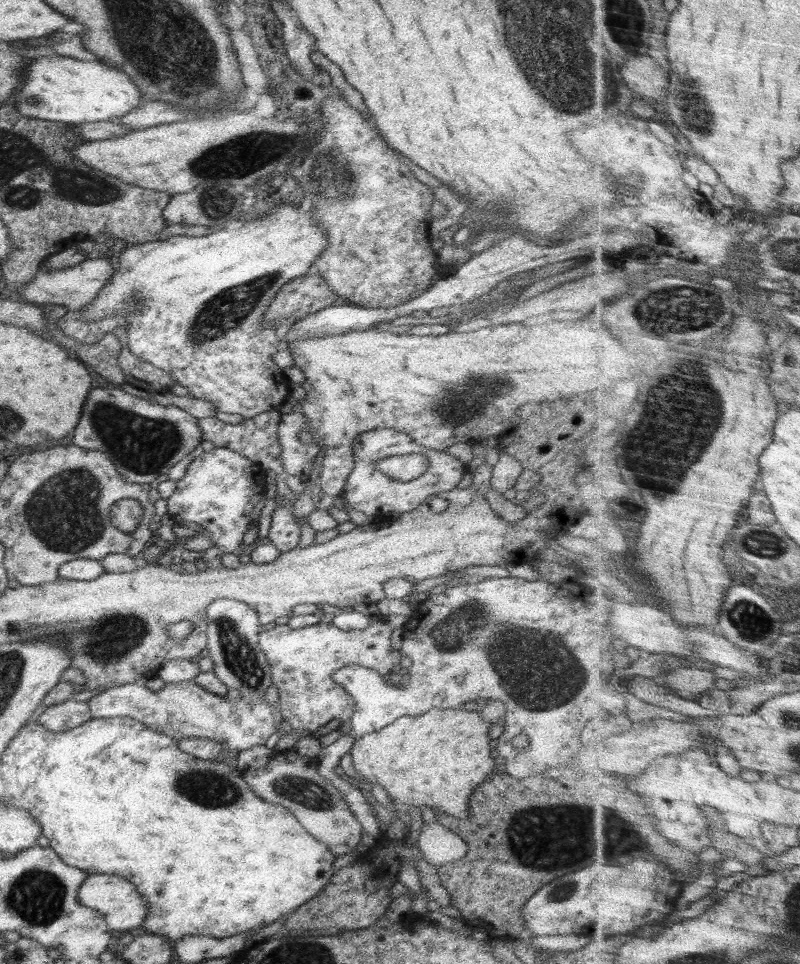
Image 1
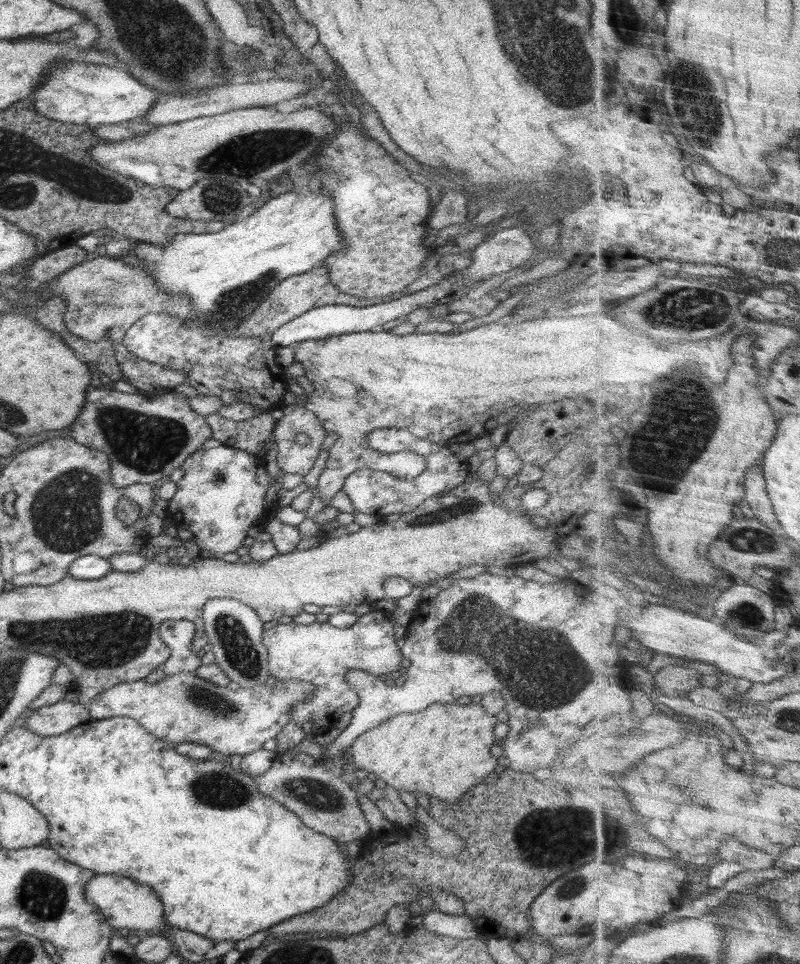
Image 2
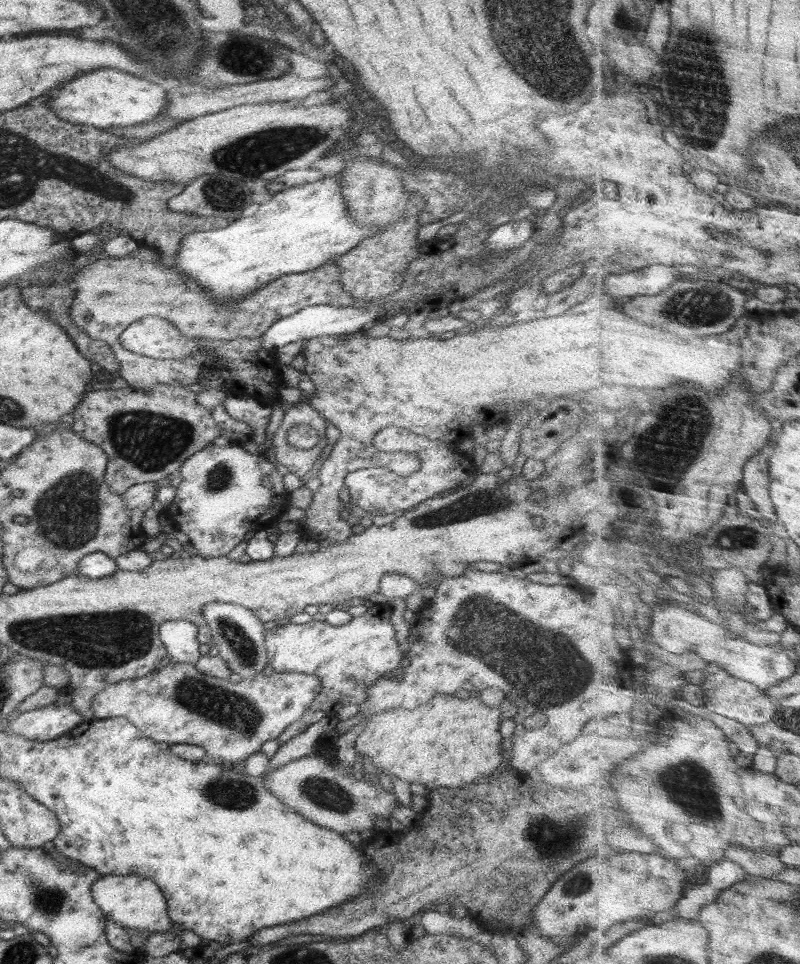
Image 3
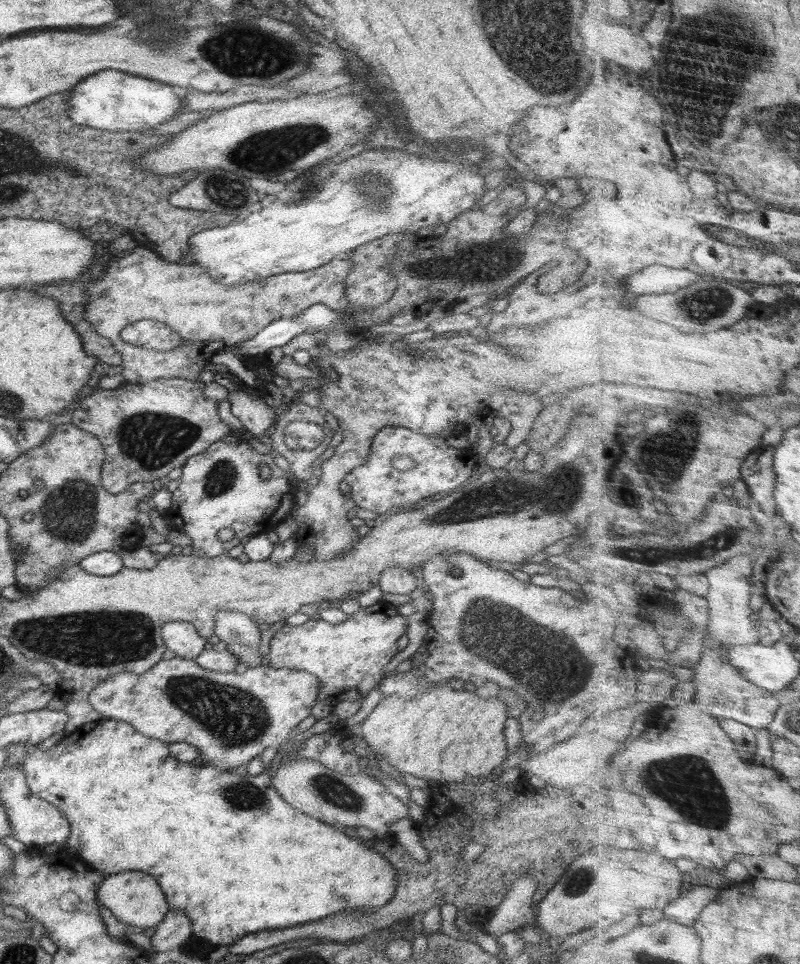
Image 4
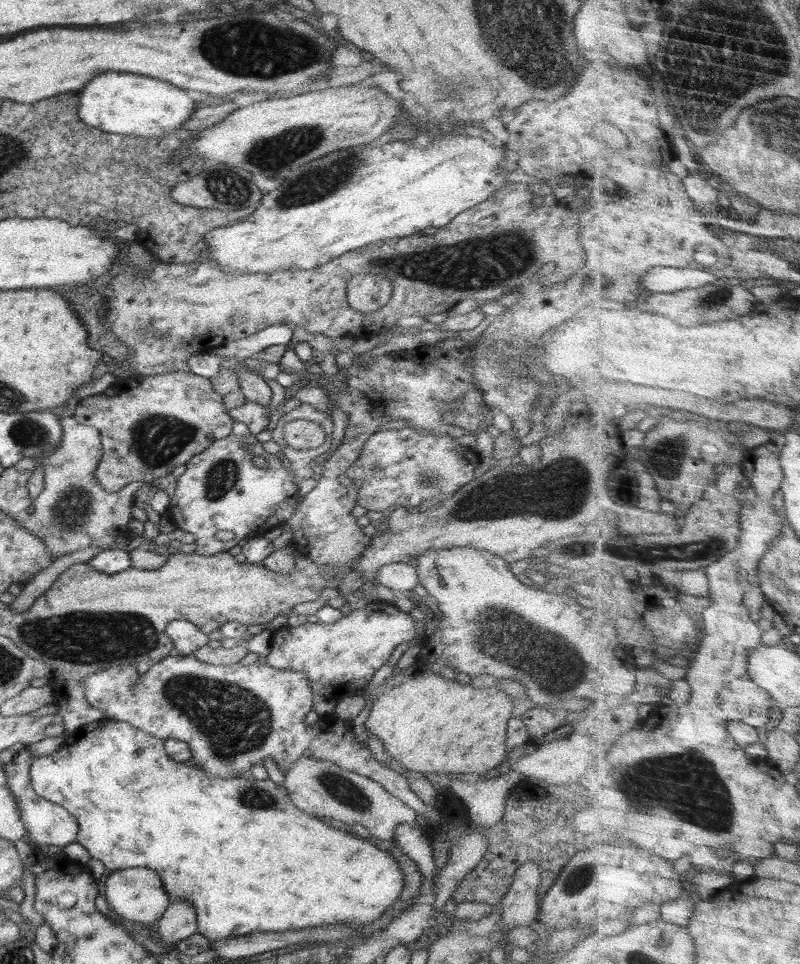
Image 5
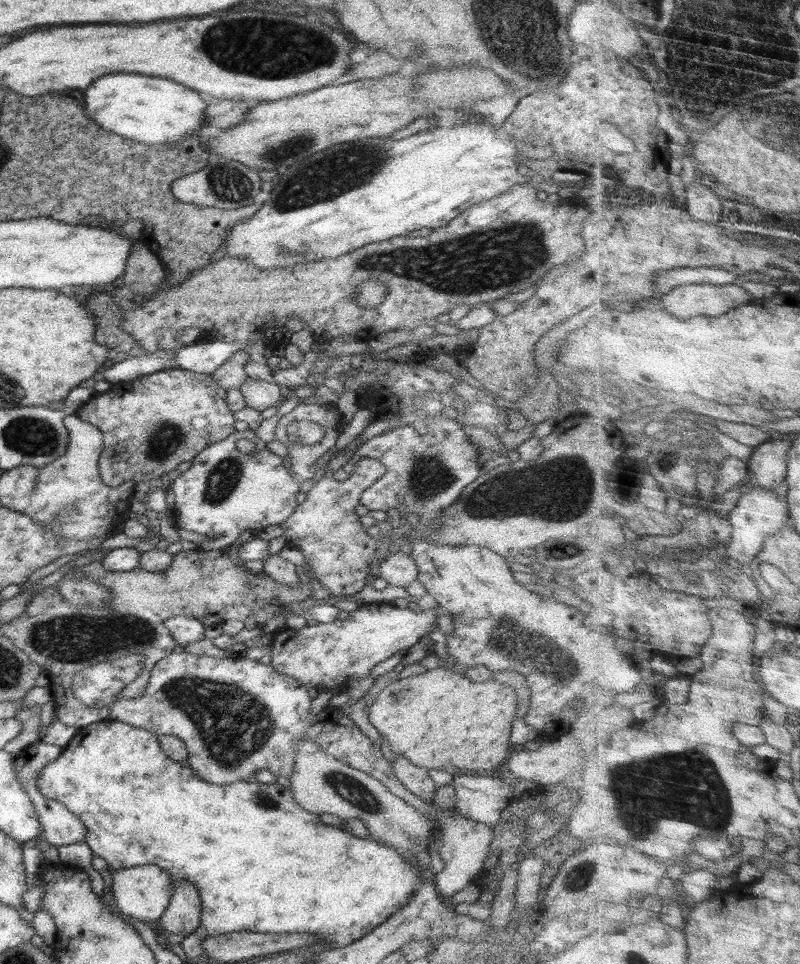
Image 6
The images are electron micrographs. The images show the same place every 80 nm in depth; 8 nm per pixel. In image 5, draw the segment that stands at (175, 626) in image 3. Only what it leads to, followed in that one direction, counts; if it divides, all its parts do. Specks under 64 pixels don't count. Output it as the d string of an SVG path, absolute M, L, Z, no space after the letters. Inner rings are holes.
M184 618L169 622L165 633L172 638L174 647L184 656L193 655L197 648L208 644L209 641L205 632Z

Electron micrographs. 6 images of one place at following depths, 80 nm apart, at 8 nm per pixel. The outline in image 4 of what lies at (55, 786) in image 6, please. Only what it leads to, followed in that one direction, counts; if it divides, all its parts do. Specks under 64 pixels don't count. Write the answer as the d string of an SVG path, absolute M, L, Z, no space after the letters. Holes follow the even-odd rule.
M101 718L98 721L92 721L77 728L74 732L69 735L64 735L64 738L56 744L56 747L50 748L50 750L40 750L36 748L36 745L29 745L26 743L10 743L6 745L6 752L8 753L8 759L6 760L6 767L20 767L26 775L26 783L32 792L32 795L43 799L50 804L53 804L58 810L62 811L70 823L70 836L63 842L64 848L70 850L75 850L75 854L79 856L79 860L87 863L92 869L105 875L118 874L119 872L124 872L126 870L141 870L142 872L147 872L151 874L158 882L158 885L162 888L163 894L165 895L167 905L169 910L181 910L188 918L191 920L193 939L199 938L204 942L210 942L210 947L217 947L219 945L227 946L236 942L240 937L247 935L248 933L258 932L259 930L268 929L281 929L289 926L296 926L299 924L304 924L307 922L314 922L315 920L320 920L325 916L330 916L331 914L336 914L340 911L366 911L367 913L373 913L377 908L383 907L391 897L394 896L396 892L397 872L395 868L389 863L389 860L381 856L379 852L372 850L369 842L364 842L358 838L348 837L345 832L336 827L329 826L328 824L320 822L320 820L314 819L306 814L303 814L299 808L295 809L291 804L288 804L282 797L280 793L274 789L274 785L271 782L271 776L268 774L268 767L265 768L264 772L260 776L251 775L237 775L231 772L222 772L221 770L216 770L212 766L208 766L203 763L184 763L175 760L170 756L168 745L163 743L161 740L156 740L154 738L148 738L143 734L140 734L131 724L124 722L123 720L116 719L106 719Z

